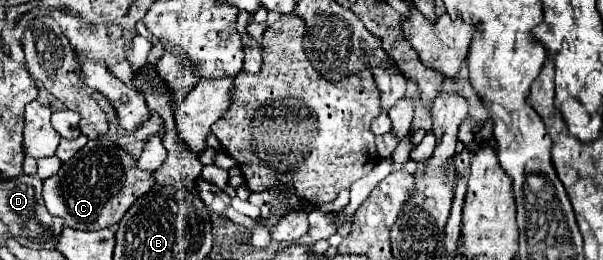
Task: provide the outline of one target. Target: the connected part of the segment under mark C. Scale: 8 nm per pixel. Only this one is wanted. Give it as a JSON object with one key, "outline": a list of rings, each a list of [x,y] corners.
{"outline":[[[92,139],[80,149],[74,159],[58,171],[56,177],[44,181],[44,201],[52,215],[66,221],[68,227],[80,231],[98,231],[116,225],[138,197],[150,191],[154,177],[150,171],[136,167],[132,155],[120,149],[110,139]]]}

